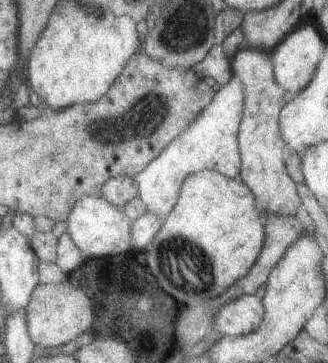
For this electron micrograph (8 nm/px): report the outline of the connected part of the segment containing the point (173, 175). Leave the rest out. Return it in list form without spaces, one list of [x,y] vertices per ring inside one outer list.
[[[233,78],[229,84],[217,88],[215,102],[199,114],[199,118],[187,126],[187,130],[181,132],[181,136],[163,150],[163,154],[147,166],[135,180],[141,190],[141,200],[149,208],[151,214],[167,216],[175,206],[179,206],[183,186],[187,184],[187,178],[191,174],[199,172],[219,172],[227,178],[239,178],[243,174],[243,152],[241,152],[241,126],[245,118],[245,106],[247,106],[247,90],[241,78]]]

